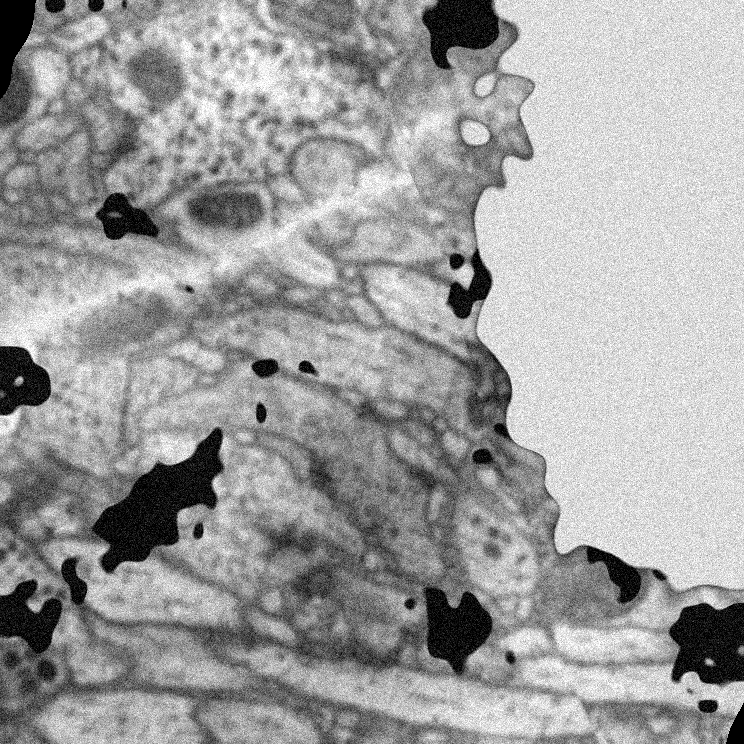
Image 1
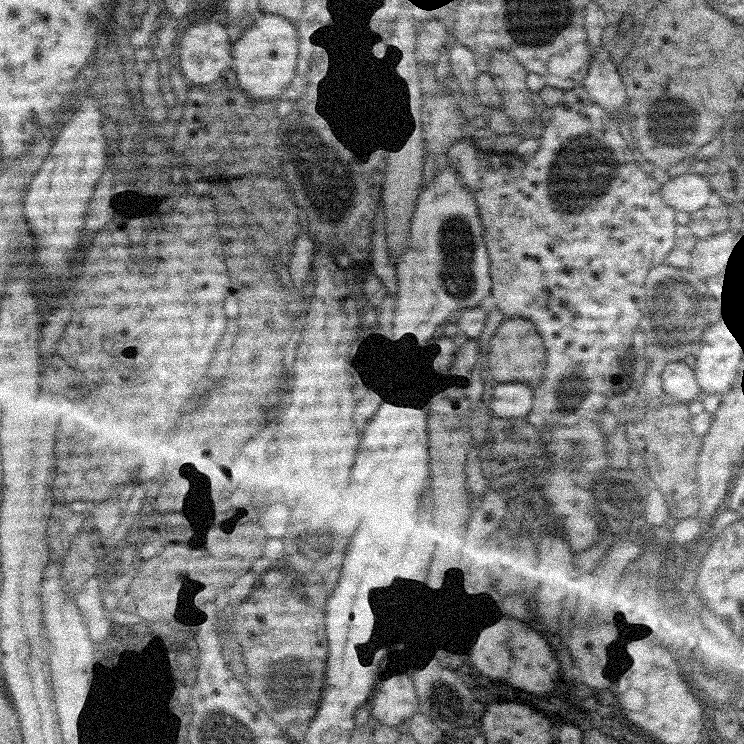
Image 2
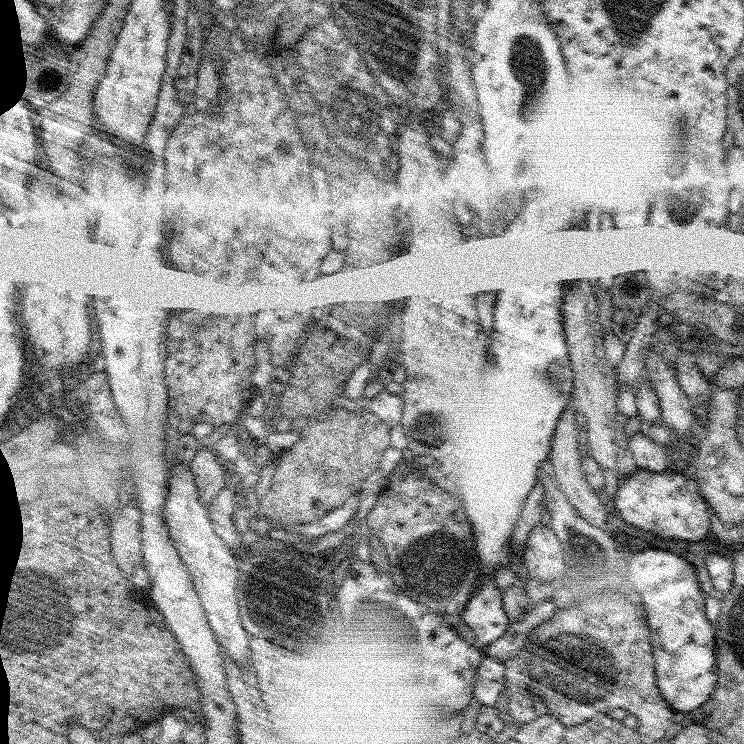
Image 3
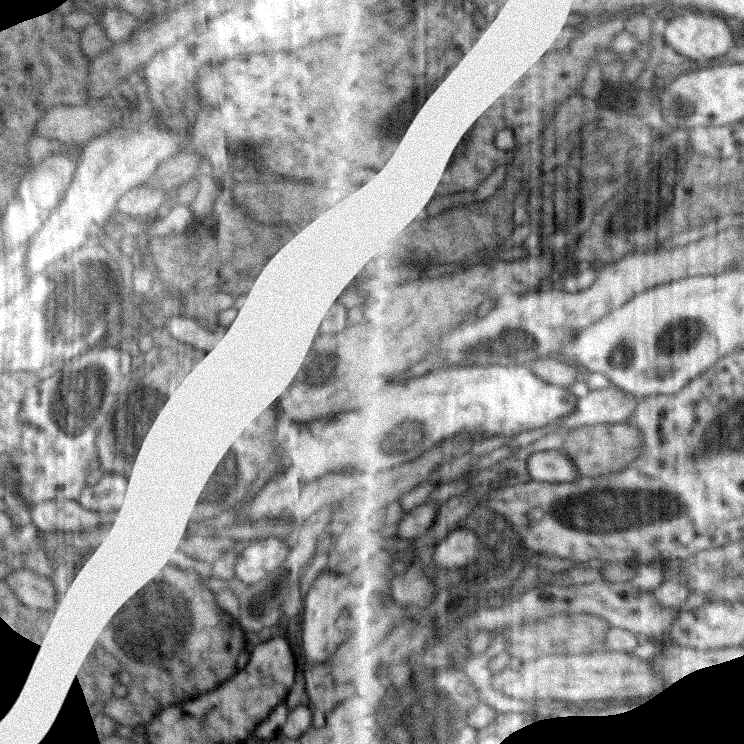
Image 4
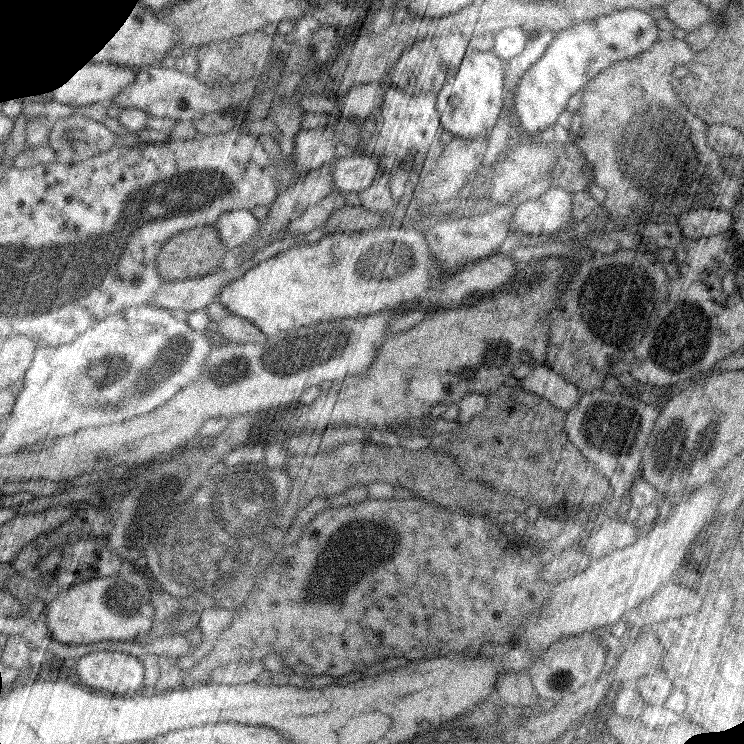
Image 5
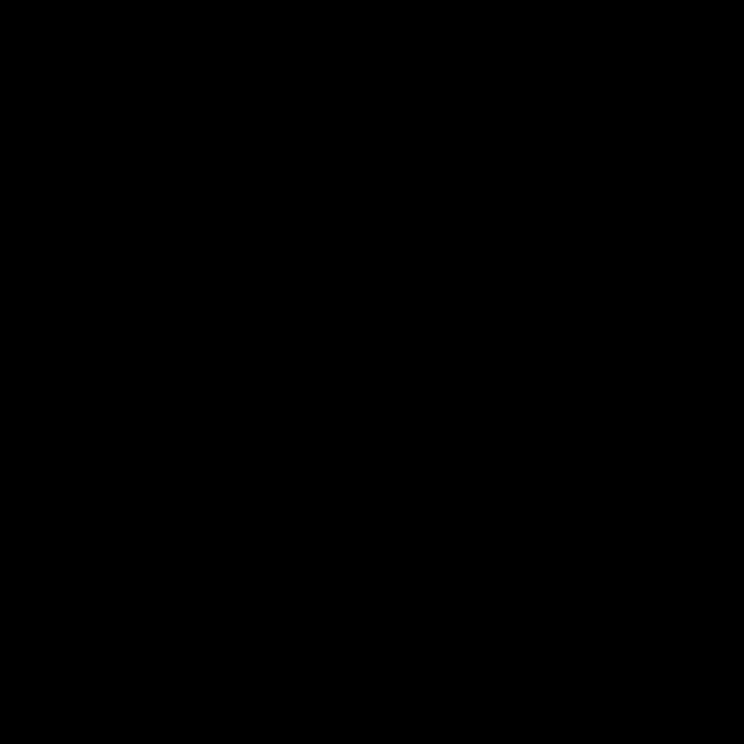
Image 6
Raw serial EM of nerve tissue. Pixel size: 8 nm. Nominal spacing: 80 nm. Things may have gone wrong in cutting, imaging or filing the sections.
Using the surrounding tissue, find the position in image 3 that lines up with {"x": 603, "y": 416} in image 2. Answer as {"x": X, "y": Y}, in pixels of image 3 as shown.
{"x": 722, "y": 214}

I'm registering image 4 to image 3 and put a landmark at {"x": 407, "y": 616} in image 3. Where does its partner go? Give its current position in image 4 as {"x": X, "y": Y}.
{"x": 93, "y": 419}

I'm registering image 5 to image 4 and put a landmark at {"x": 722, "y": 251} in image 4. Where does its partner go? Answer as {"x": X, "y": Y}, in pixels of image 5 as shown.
{"x": 78, "y": 450}

